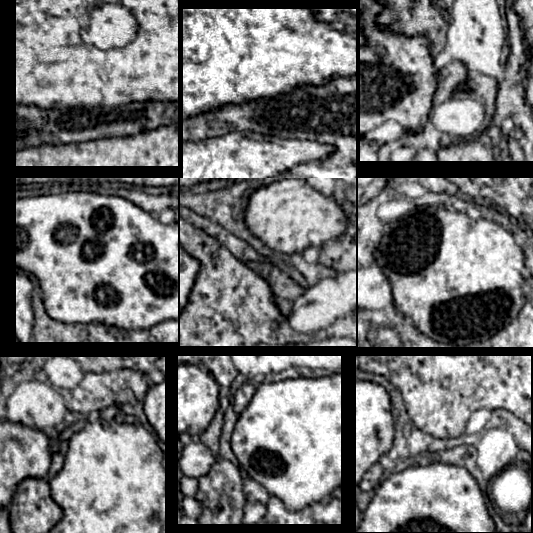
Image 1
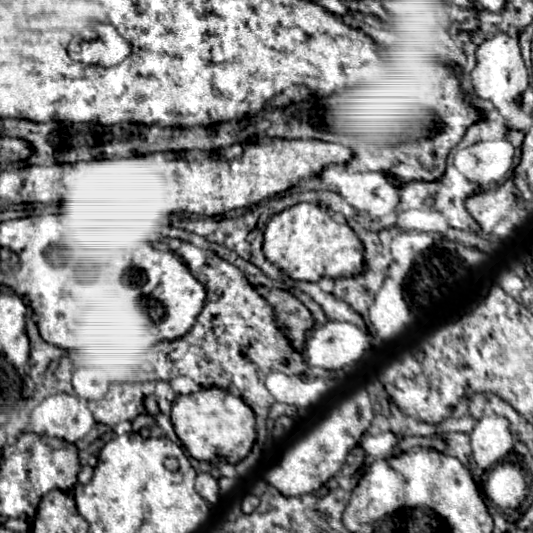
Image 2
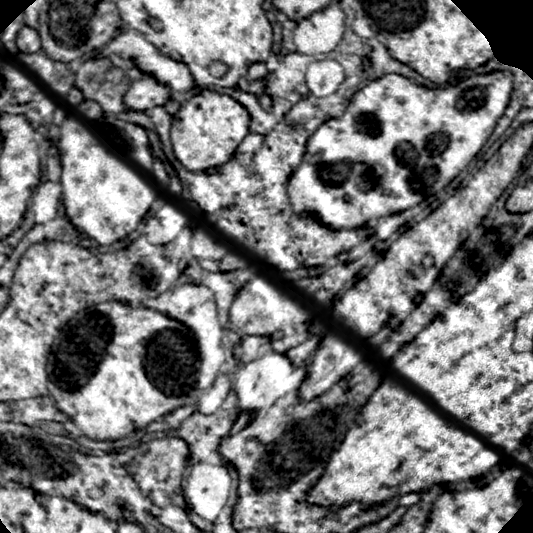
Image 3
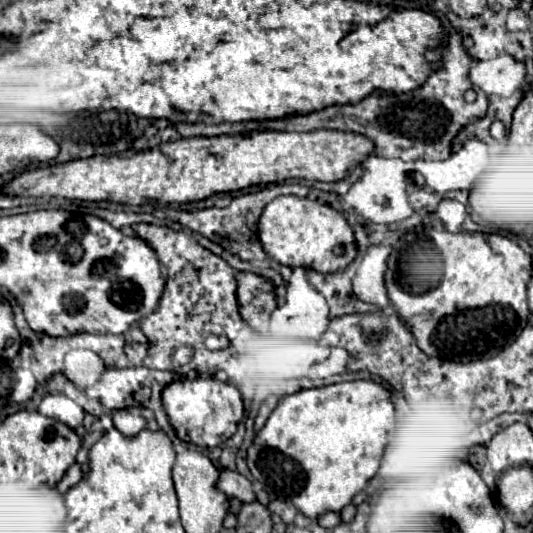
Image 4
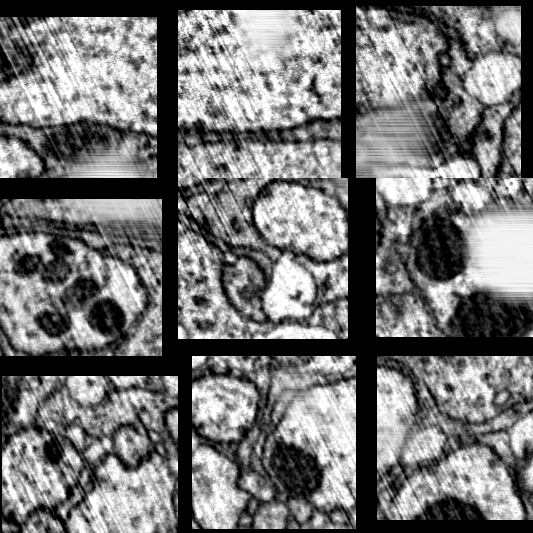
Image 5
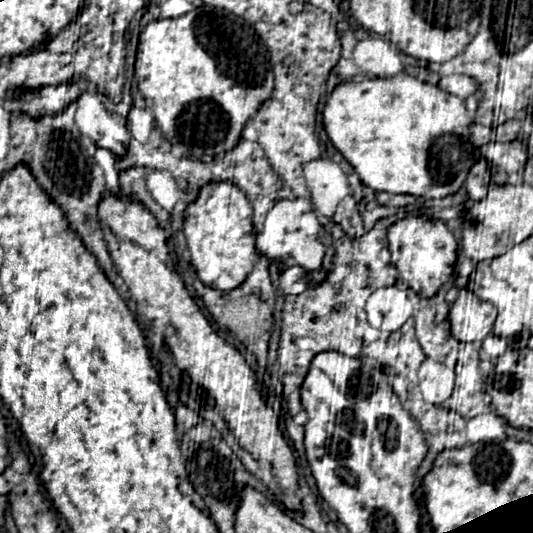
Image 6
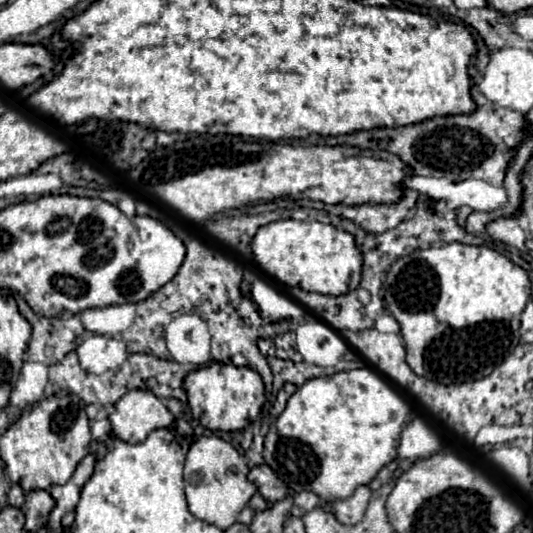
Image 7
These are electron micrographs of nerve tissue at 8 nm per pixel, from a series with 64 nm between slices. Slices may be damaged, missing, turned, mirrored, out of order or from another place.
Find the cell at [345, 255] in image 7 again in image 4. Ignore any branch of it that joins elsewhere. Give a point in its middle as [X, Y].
[298, 232]

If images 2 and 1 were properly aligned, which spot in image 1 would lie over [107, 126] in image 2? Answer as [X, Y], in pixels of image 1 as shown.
[116, 107]

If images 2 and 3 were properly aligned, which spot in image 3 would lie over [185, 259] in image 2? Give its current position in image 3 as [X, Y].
[338, 237]

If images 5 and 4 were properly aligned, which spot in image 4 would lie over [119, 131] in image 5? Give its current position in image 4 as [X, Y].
[140, 114]

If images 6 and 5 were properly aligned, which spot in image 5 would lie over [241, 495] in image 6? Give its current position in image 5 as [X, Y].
[53, 158]

